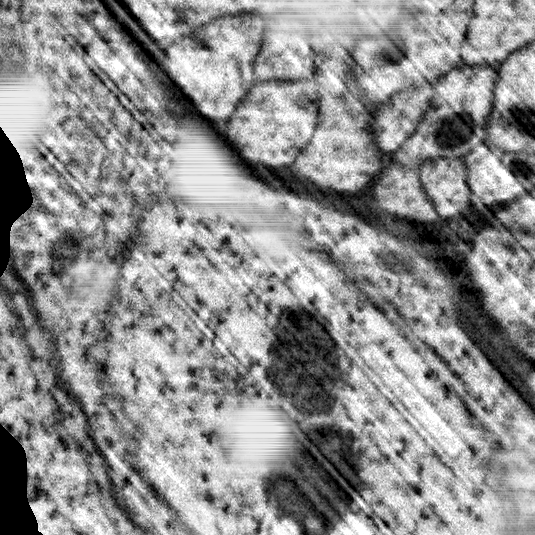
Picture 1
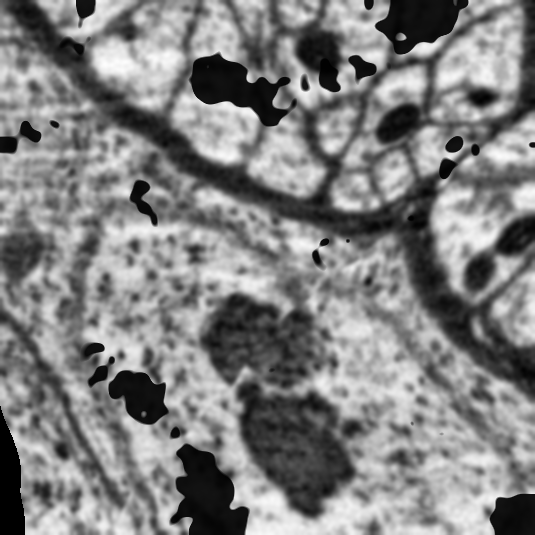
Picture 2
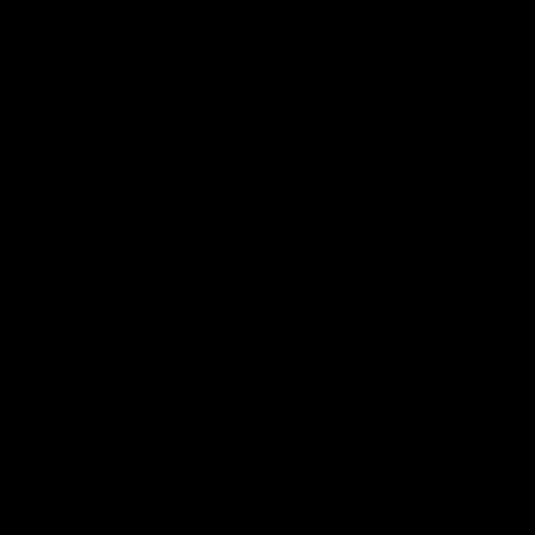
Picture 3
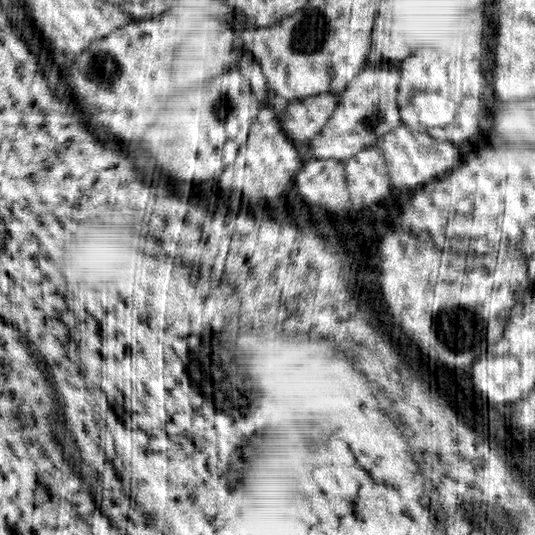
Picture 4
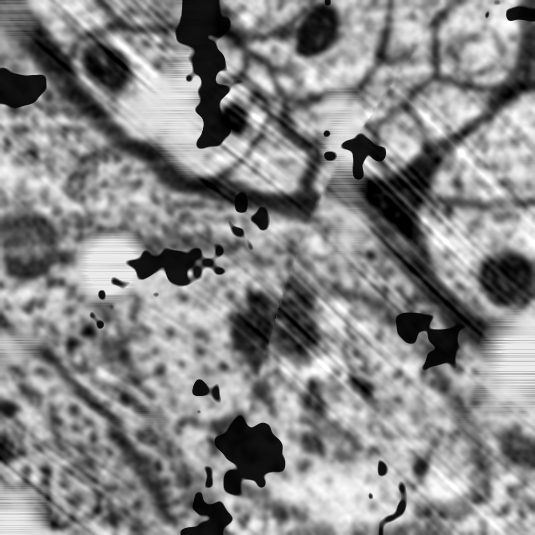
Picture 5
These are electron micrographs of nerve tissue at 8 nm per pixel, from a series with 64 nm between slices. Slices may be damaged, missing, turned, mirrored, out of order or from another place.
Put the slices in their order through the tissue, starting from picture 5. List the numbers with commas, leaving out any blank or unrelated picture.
5, 4, 2, 1

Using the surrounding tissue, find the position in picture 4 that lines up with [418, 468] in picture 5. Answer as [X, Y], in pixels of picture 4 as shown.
[355, 514]

